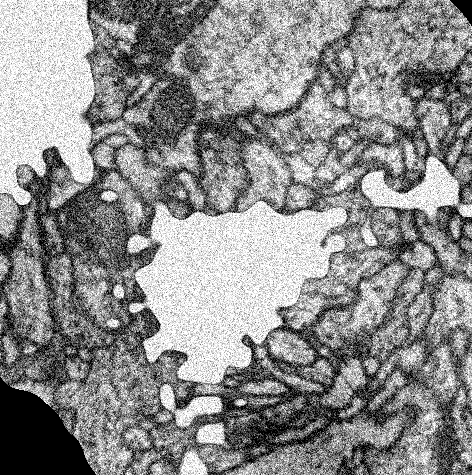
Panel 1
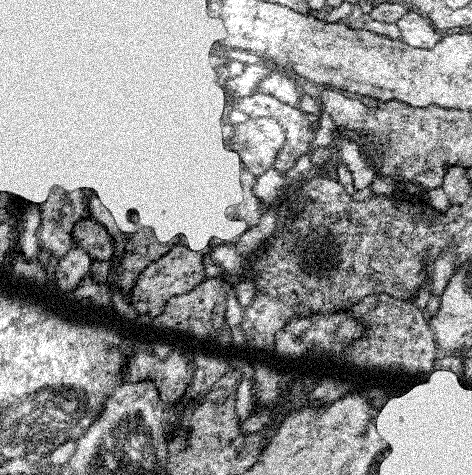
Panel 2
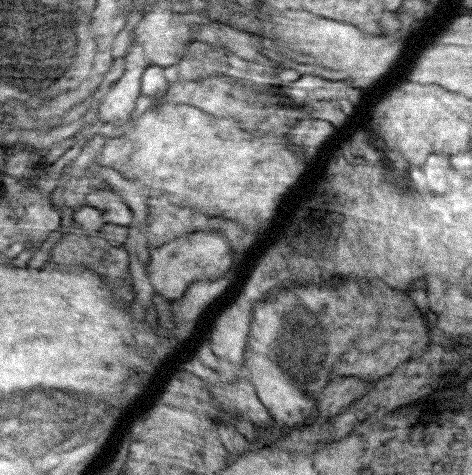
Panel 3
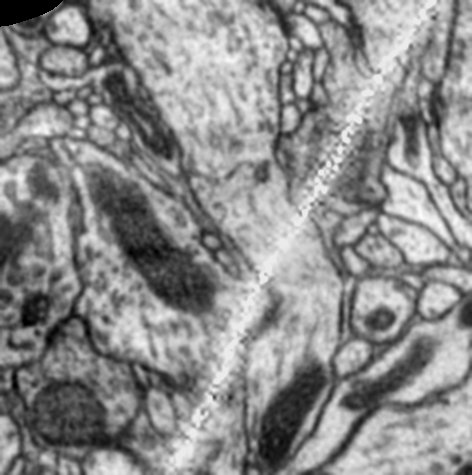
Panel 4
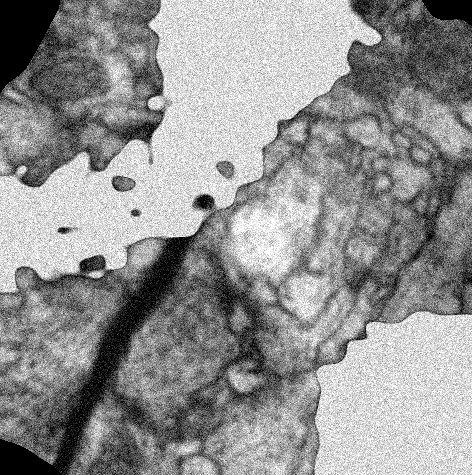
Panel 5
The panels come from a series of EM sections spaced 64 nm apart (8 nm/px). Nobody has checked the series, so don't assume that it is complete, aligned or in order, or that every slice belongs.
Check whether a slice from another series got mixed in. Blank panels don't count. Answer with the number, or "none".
4

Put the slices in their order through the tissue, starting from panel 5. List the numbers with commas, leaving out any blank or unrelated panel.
5, 2, 3, 1

